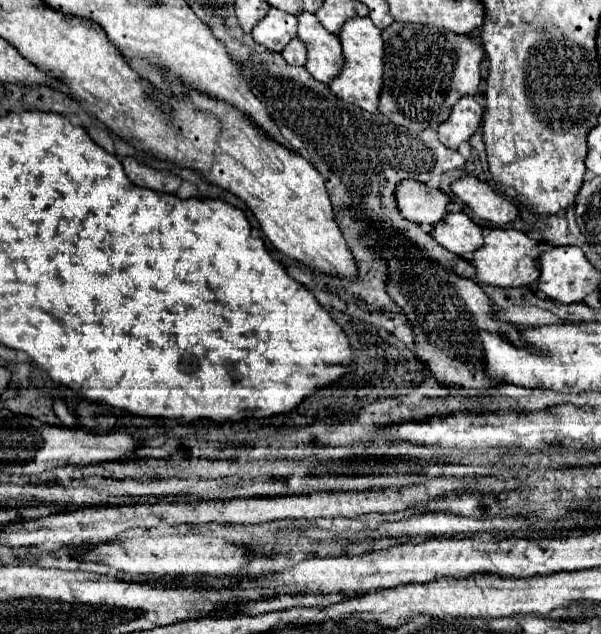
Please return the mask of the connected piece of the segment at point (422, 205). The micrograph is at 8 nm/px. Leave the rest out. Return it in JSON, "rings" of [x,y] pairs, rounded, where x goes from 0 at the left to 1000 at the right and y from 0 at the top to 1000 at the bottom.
{"rings":[[[676,282],[659,298],[669,339],[699,355],[725,355],[745,336],[749,311],[732,298],[715,298],[699,285]]]}

